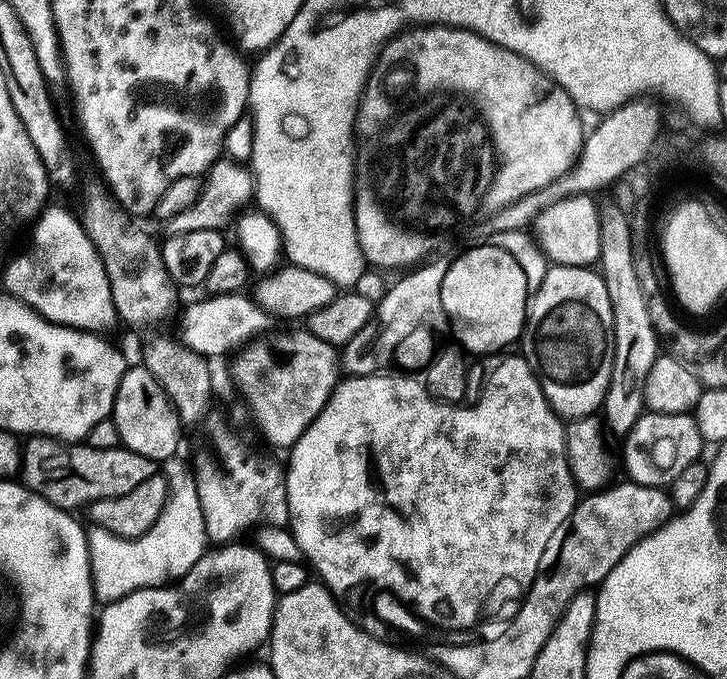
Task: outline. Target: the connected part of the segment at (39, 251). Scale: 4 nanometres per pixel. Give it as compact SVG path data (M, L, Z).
M48 206L31 232L32 249L13 258L4 272L3 291L29 304L51 324L64 324L81 332L103 333L108 324L108 312L110 316L108 275L95 246L84 232L84 225L66 209Z

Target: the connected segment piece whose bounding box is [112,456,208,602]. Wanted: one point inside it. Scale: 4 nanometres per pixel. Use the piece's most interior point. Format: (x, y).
(168, 550)

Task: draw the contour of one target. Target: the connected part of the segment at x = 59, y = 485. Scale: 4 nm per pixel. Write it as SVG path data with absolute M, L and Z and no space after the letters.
M29 436L22 448L22 483L31 492L50 501L55 508L83 509L102 498L130 494L146 478L157 475L157 461L126 447L98 450L86 442L53 440L51 436Z

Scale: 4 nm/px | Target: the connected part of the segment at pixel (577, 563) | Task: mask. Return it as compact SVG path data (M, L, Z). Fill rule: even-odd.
M629 483L628 488L609 486L593 491L579 501L572 512L568 537L559 541L556 561L552 569L541 571L527 588L519 601L520 609L511 620L520 628L540 628L540 632L551 634L554 626L562 618L566 606L579 592L604 583L610 570L635 544L656 529L667 524L674 515L672 497L663 487L647 488L644 484ZM572 528L572 529L571 529ZM593 584L593 585L592 585Z

